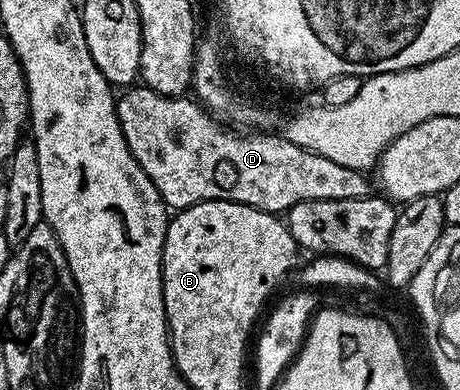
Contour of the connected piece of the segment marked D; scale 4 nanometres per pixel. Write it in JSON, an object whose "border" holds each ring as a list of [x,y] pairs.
{"border":[[[139,84],[129,89],[122,97],[117,100],[117,117],[119,118],[120,128],[123,130],[124,140],[127,142],[128,149],[131,150],[132,156],[139,162],[140,168],[144,173],[151,178],[152,184],[160,192],[161,200],[164,201],[168,209],[181,211],[185,208],[190,208],[192,205],[198,204],[201,201],[233,201],[243,205],[249,205],[252,208],[271,212],[274,214],[283,214],[294,208],[299,202],[303,201],[319,201],[319,200],[338,200],[339,198],[363,198],[370,195],[369,180],[364,171],[351,166],[339,166],[339,162],[331,162],[331,158],[323,158],[314,152],[303,150],[295,145],[284,135],[278,134],[261,134],[265,132],[241,132],[239,134],[222,121],[219,121],[209,110],[203,107],[196,99],[184,97],[172,97],[159,95],[157,91],[151,90],[144,84]]]}

